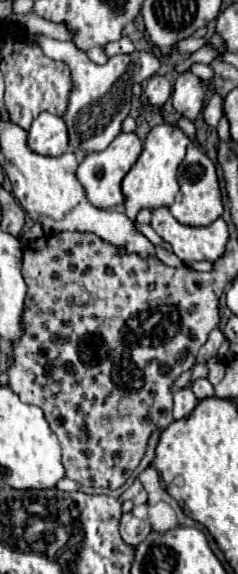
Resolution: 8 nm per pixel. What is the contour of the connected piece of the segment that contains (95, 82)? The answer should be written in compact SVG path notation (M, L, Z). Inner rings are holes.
M39 33L39 45L43 47L47 57L65 61L71 67L71 73L73 73L73 91L71 91L71 97L69 97L69 107L67 107L67 113L65 113L65 123L67 123L67 129L69 129L71 149L73 151L81 151L81 153L101 151L121 133L121 121L129 115L129 109L131 109L131 89L133 89L133 85L149 79L161 67L159 59L153 53L149 53L149 51L133 51L133 53L127 53L127 55L115 55L105 65L95 65L71 41L59 41L59 39L53 39L53 37L47 37L47 35Z

